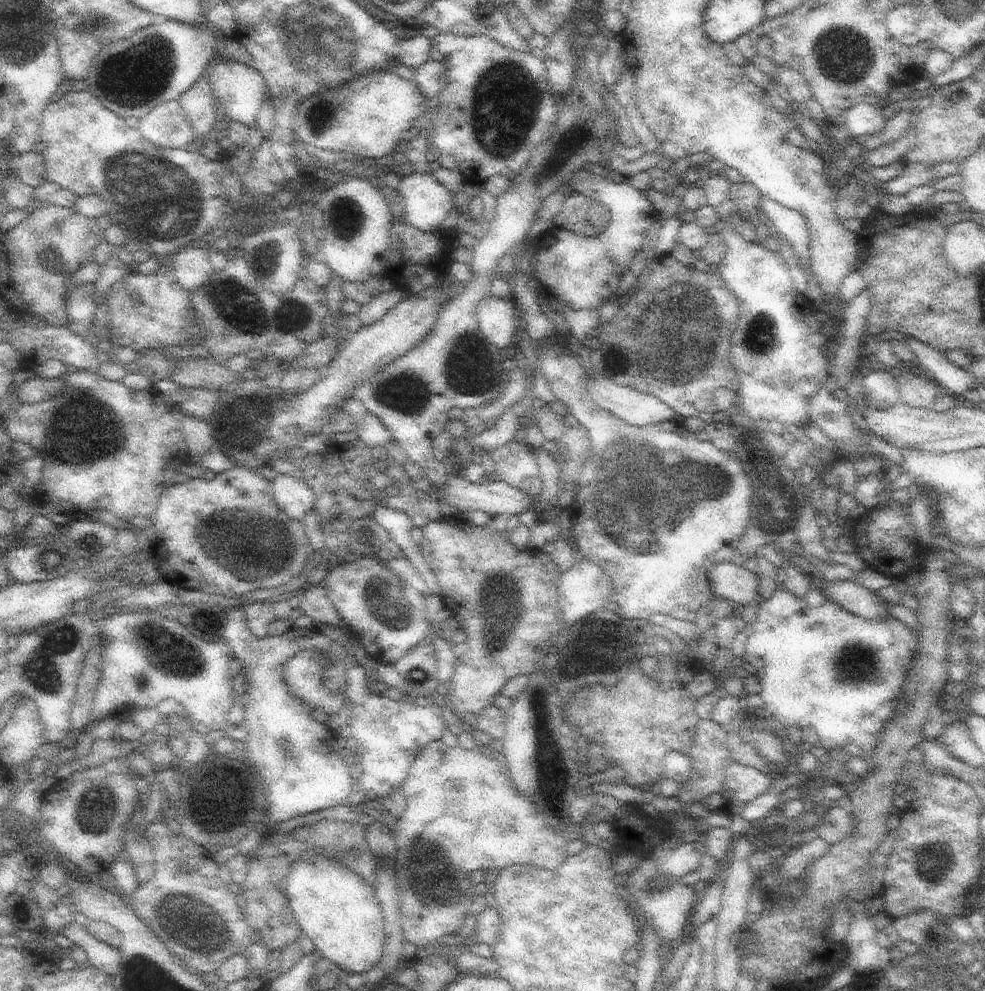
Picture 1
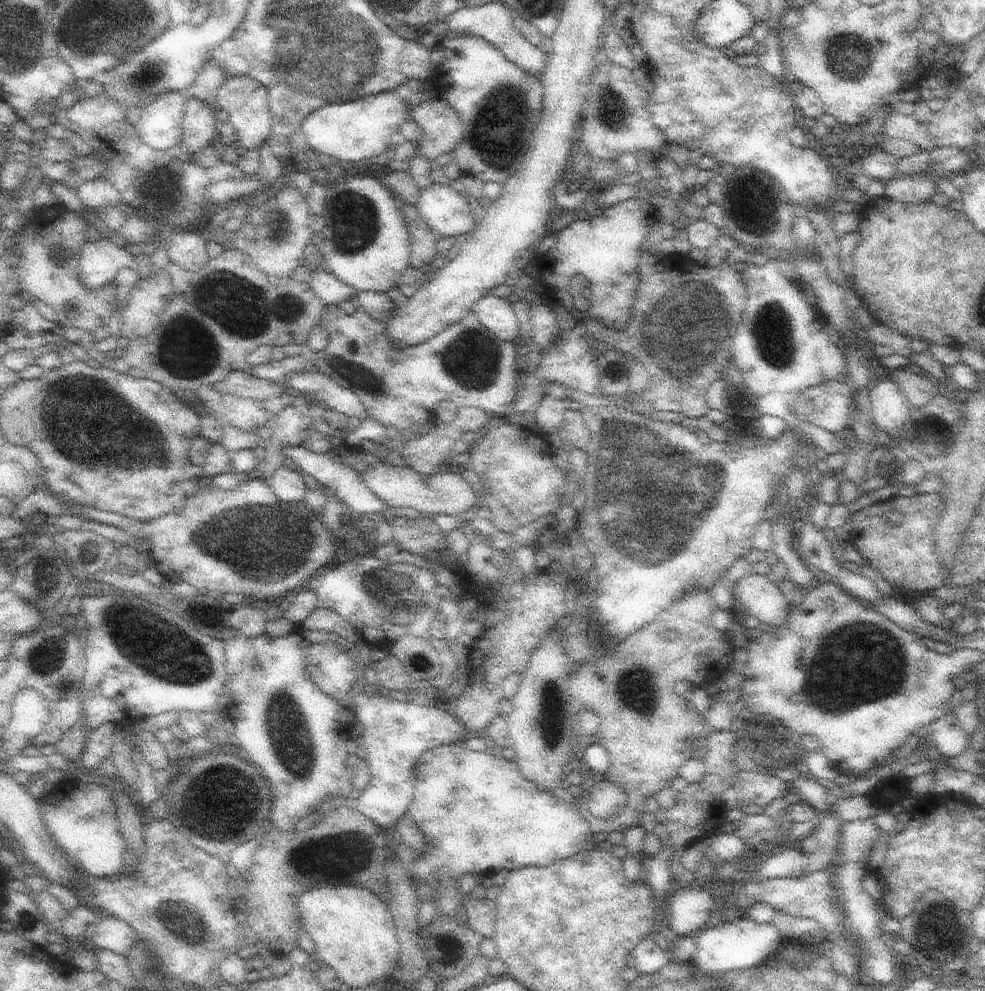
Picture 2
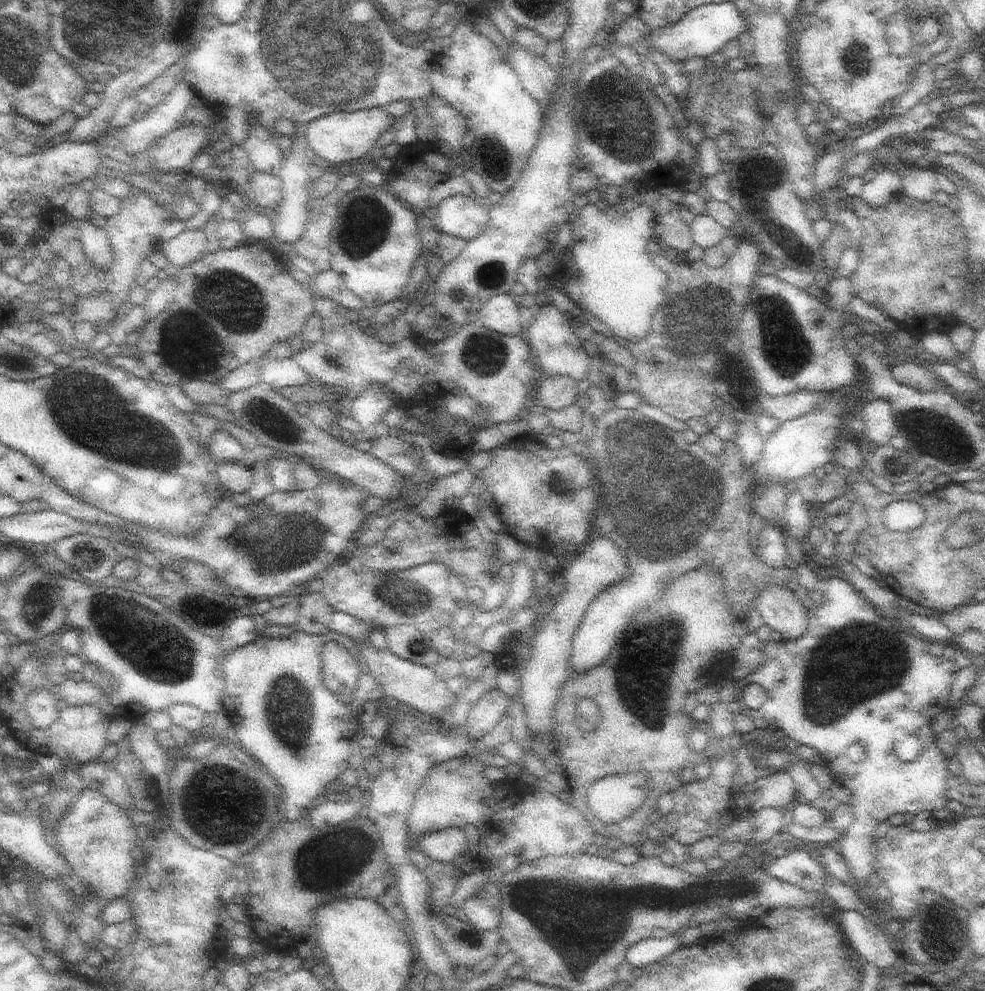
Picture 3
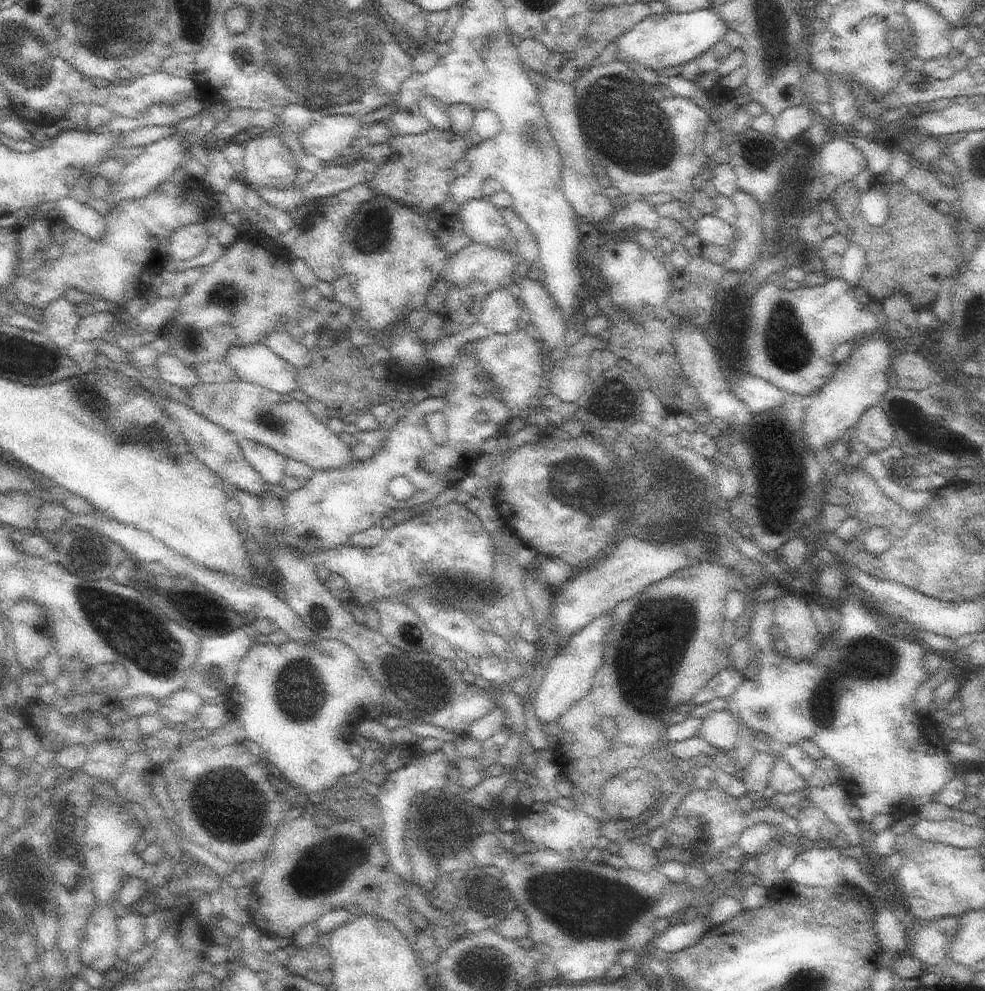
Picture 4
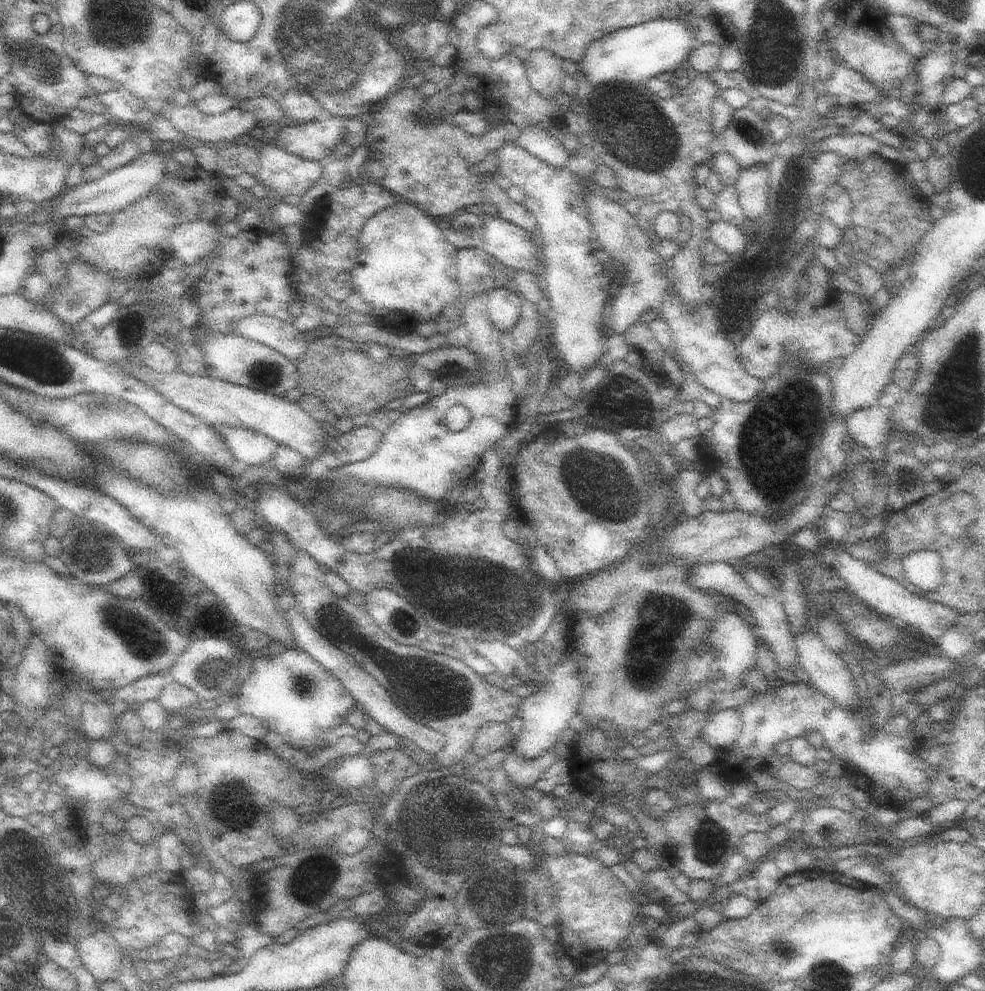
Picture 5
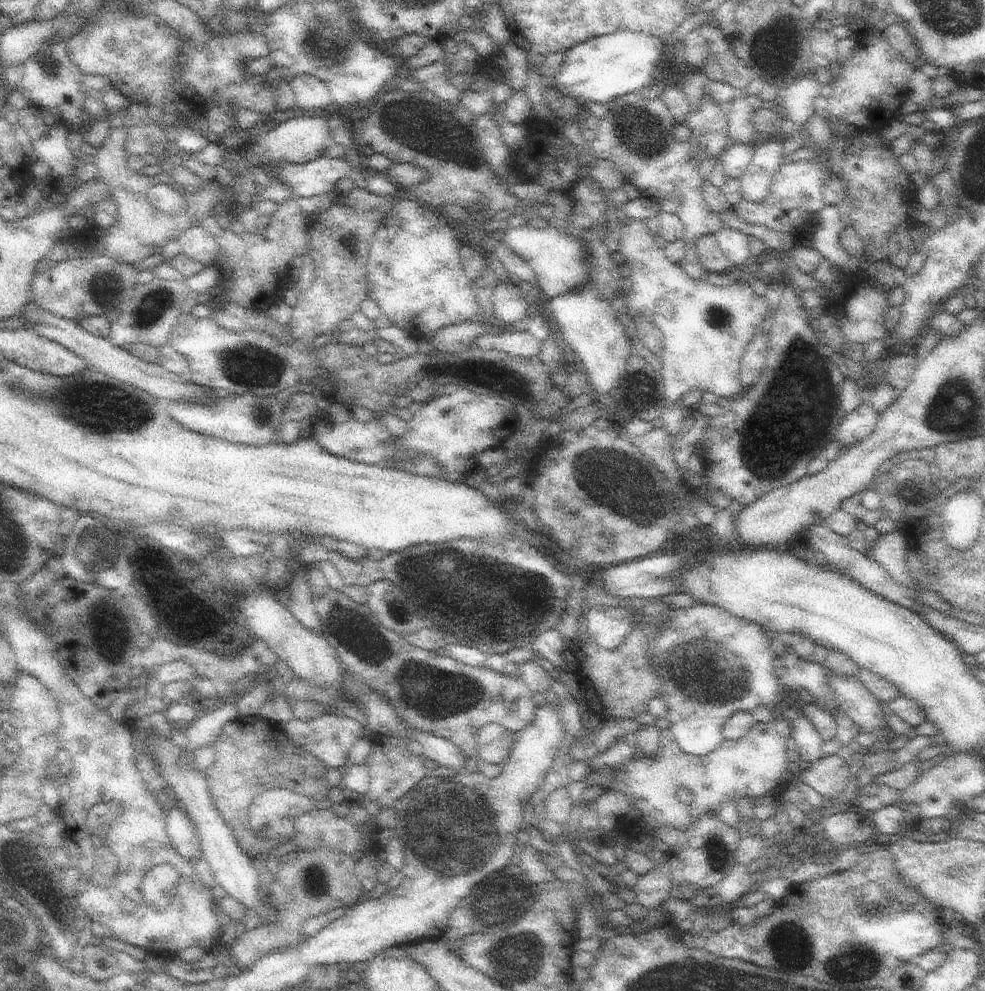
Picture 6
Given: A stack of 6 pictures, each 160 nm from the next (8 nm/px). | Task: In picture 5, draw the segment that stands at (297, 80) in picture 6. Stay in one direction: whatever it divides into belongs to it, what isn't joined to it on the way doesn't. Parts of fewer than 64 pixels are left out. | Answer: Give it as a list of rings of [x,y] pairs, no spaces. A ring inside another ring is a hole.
[[[290,88],[280,104],[286,114],[285,121],[290,123],[307,123],[322,119],[326,110],[315,96],[299,88]]]

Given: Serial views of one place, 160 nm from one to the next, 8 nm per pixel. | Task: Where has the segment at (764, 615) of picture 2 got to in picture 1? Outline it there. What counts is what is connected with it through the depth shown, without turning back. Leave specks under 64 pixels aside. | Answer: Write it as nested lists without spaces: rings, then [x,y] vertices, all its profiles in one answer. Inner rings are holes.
[[[732,561],[714,564],[708,576],[713,592],[731,602],[736,609],[763,600],[757,574]]]

